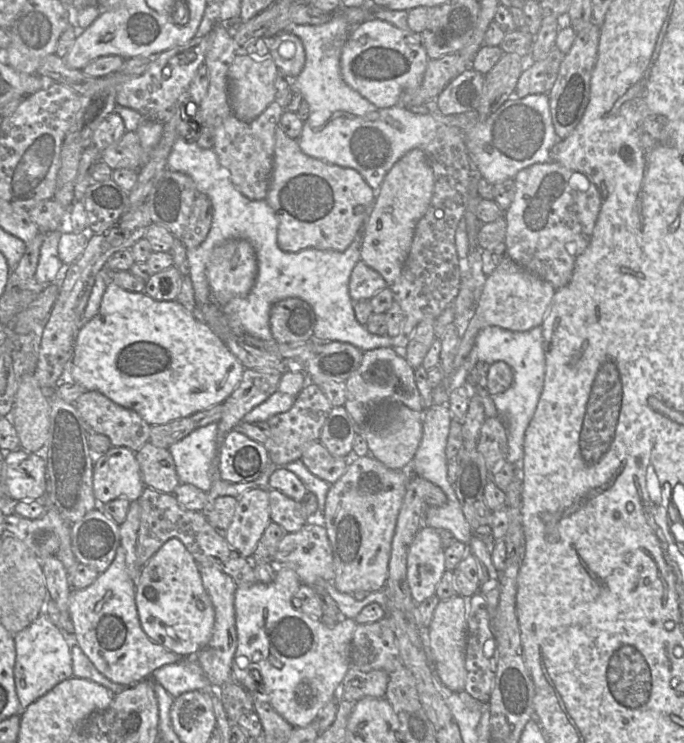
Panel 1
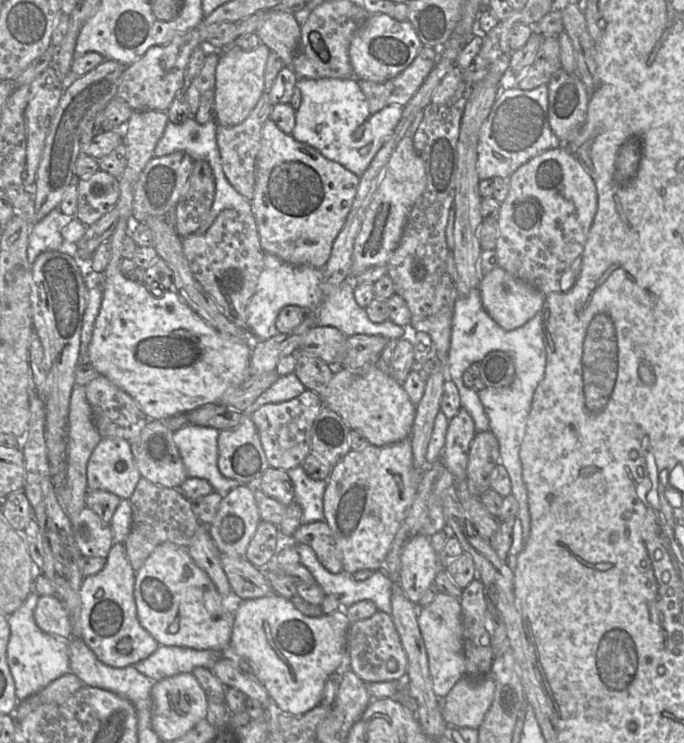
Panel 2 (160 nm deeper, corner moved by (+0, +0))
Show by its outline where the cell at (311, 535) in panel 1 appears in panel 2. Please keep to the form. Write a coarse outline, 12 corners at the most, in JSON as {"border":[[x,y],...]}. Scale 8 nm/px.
{"border":[[326,521],[302,524],[286,544],[307,544],[329,572],[343,570]]}

